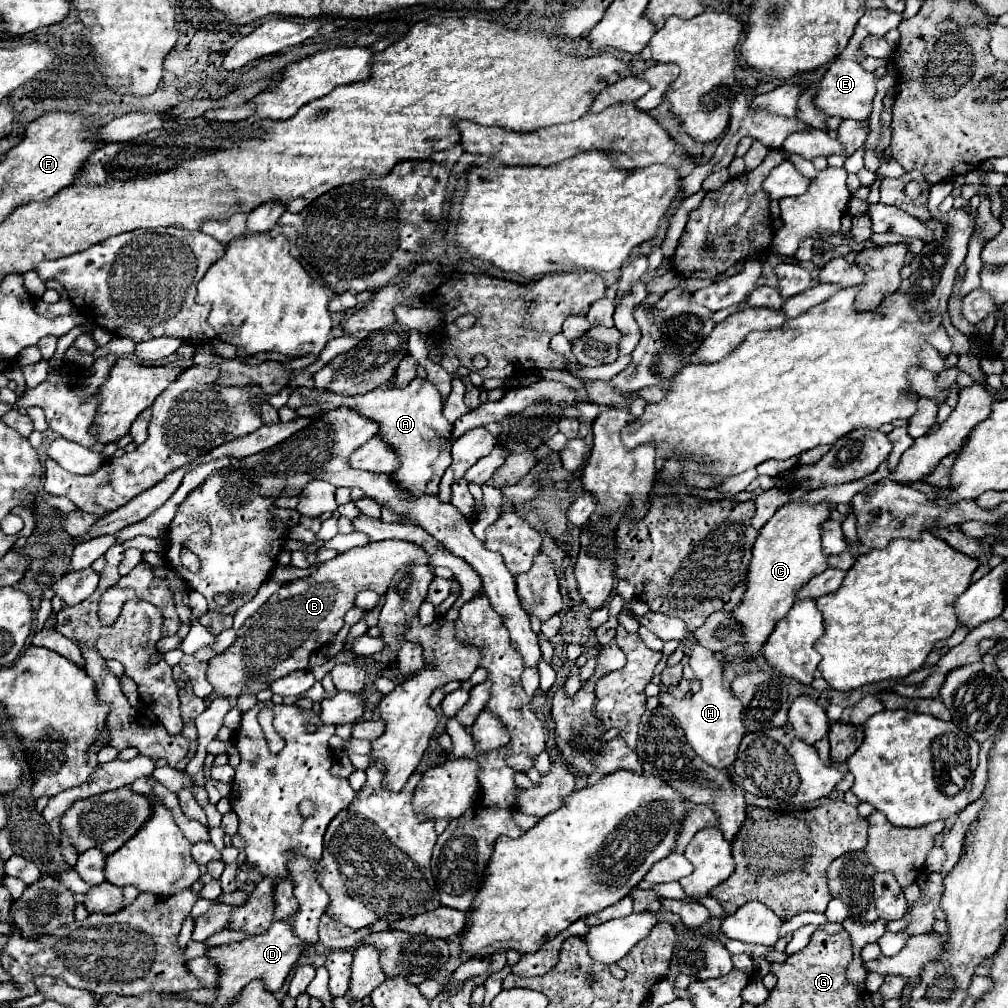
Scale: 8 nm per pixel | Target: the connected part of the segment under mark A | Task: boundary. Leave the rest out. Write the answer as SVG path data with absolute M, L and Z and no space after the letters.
M416 376L410 380L406 386L390 384L390 386L378 386L376 390L362 394L362 396L340 396L334 392L318 394L316 390L310 390L306 387L299 388L298 391L304 398L304 405L313 405L315 403L322 406L322 410L334 410L340 406L348 406L360 414L364 414L370 420L376 420L380 424L378 434L386 444L390 444L398 458L400 458L400 468L392 474L392 478L404 486L408 492L414 496L422 494L436 494L440 478L444 470L450 466L450 450L442 450L440 444L444 438L450 436L452 424L442 416L442 394L438 388L428 380Z

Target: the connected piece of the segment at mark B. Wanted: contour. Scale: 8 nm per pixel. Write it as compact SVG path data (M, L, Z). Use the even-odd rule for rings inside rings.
M382 540L342 552L320 564L316 574L286 584L282 590L284 596L288 596L290 586L290 598L270 596L238 630L236 642L210 660L208 682L212 684L214 694L238 698L244 694L244 688L248 688L248 694L256 694L268 688L272 680L308 668L310 654L324 648L324 644L342 628L344 614L354 606L356 592L376 590L378 594L386 594L396 570L408 564L428 564L428 554L412 542Z

